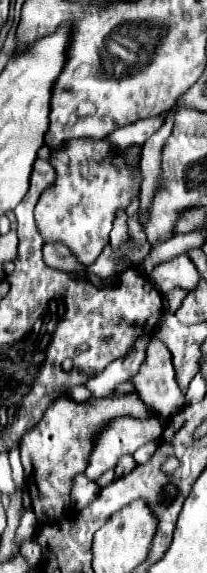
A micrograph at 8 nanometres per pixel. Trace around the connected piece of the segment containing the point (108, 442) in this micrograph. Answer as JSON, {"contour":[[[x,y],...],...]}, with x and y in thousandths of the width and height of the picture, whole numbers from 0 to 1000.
{"contour":[[[575,729],[469,761],[459,782],[411,820],[430,838],[469,838],[498,824],[546,820],[594,792],[643,792],[662,782],[710,775],[729,764],[768,764],[787,754],[787,729],[758,733],[652,733]]]}

